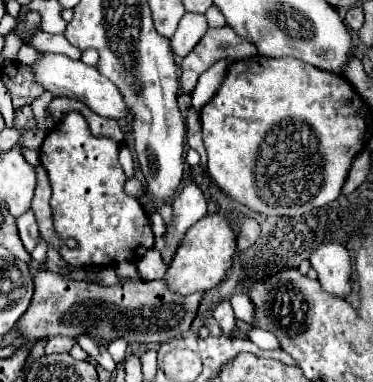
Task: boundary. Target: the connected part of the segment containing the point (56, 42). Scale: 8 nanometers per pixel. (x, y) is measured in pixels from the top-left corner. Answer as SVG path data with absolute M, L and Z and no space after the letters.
M36 28L32 32L32 36L26 40L26 44L32 46L32 48L36 48L38 52L58 52L58 54L66 54L72 60L74 58L80 58L80 54L82 54L62 34L48 34L48 32L40 30L40 28Z

